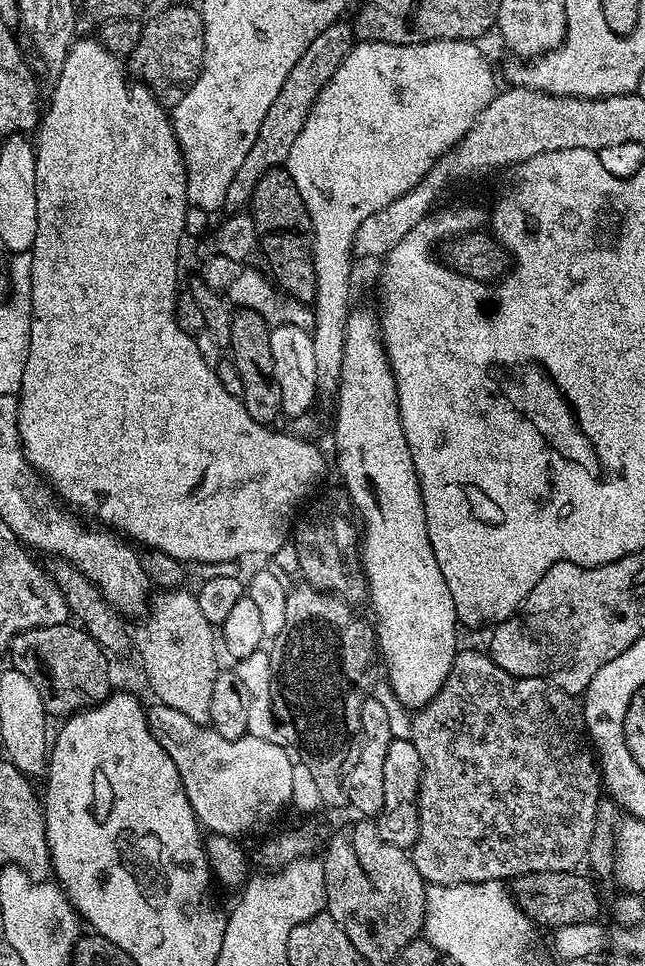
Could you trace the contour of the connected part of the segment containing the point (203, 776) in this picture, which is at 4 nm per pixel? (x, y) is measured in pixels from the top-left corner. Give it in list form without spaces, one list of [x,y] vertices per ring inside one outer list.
[[[159,702],[153,703],[153,708],[147,709],[148,725],[150,726],[150,734],[154,734],[154,738],[158,742],[158,746],[162,746],[162,750],[166,750],[166,754],[170,754],[170,758],[174,761],[174,766],[178,766],[178,774],[182,778],[182,786],[186,790],[186,798],[190,802],[190,806],[196,815],[196,823],[200,825],[201,829],[207,830],[209,833],[218,836],[230,836],[233,838],[243,837],[243,832],[252,832],[255,828],[263,826],[267,820],[272,820],[280,811],[291,805],[292,791],[294,790],[294,770],[292,765],[294,763],[293,757],[288,757],[288,752],[280,742],[266,742],[262,738],[254,738],[253,736],[243,736],[237,740],[230,738],[222,738],[222,734],[218,734],[211,726],[203,724],[195,724],[190,722],[190,718],[186,718],[186,714],[182,714],[182,710],[174,710],[174,706],[166,706]]]

